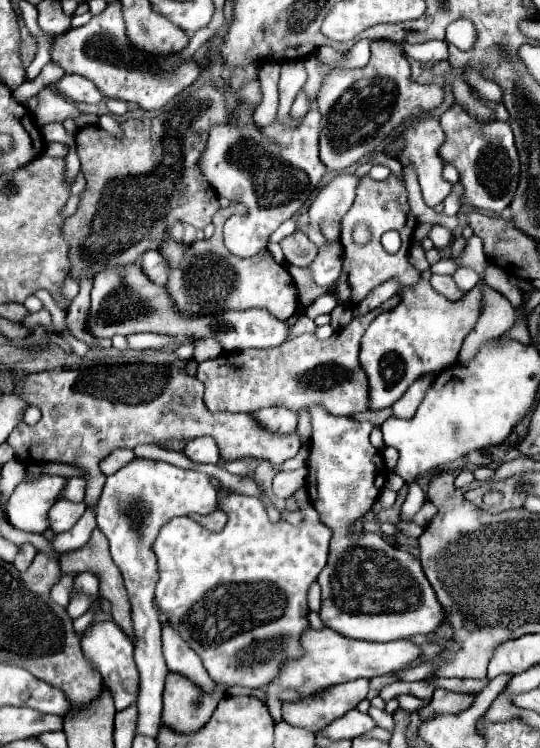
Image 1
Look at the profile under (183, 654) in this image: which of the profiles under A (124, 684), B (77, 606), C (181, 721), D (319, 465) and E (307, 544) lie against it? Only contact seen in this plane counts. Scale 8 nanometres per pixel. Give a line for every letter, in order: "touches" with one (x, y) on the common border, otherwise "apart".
A: apart
B: apart
C: touches (193, 683)
D: apart
E: touches (193, 651)

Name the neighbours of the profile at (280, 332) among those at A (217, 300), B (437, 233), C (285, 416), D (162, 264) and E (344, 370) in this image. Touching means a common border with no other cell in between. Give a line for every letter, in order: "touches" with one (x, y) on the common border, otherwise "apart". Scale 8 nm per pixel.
A: touches (219, 310)
B: apart
C: apart
D: touches (147, 275)
E: touches (255, 348)

